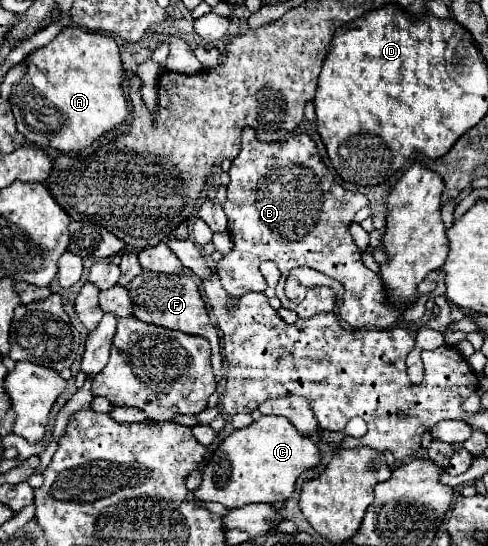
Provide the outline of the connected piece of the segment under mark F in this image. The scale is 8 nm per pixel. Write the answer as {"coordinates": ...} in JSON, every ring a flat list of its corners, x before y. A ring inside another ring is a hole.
{"coordinates":[[142,272,138,274,130,286,128,286,130,298,132,298,132,316,140,322,148,322,154,326,164,326,170,330,180,330,184,334,202,336,208,338,212,344,212,350,218,350,218,330,210,324,210,318,204,308,202,294,198,290,198,284,192,276,180,276,180,274,158,274,158,272]]}

